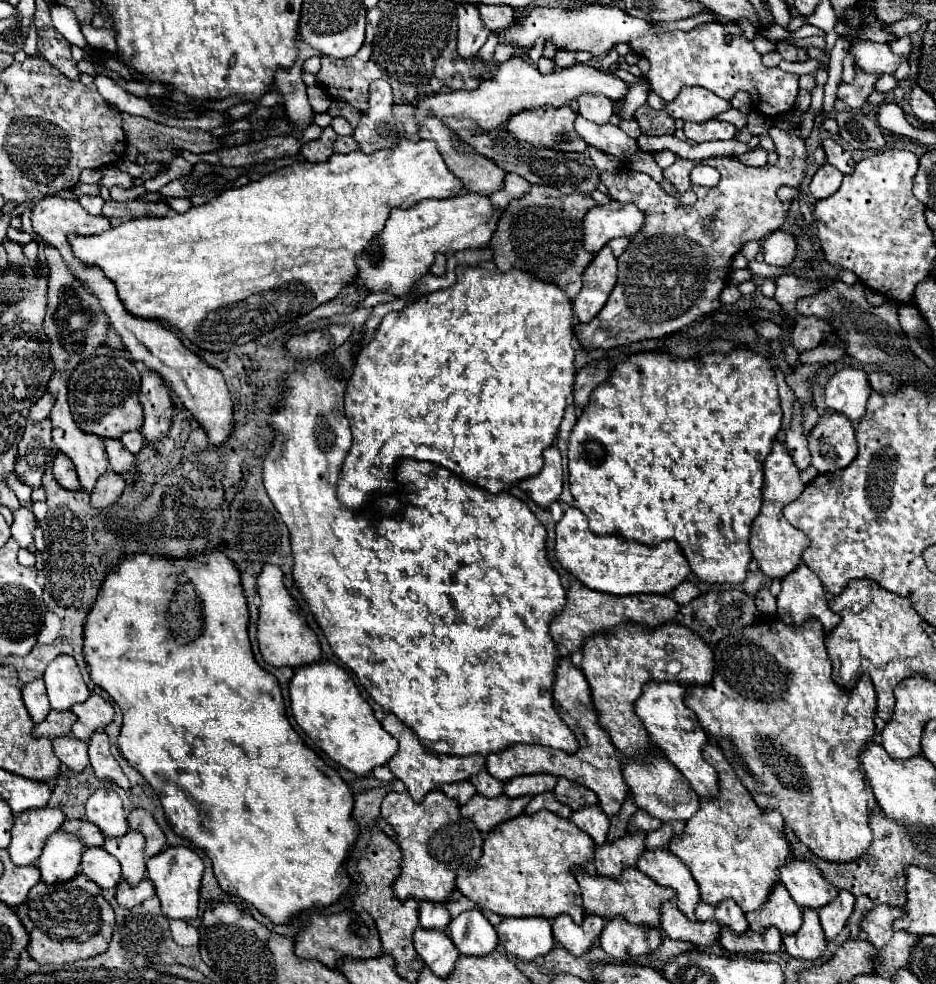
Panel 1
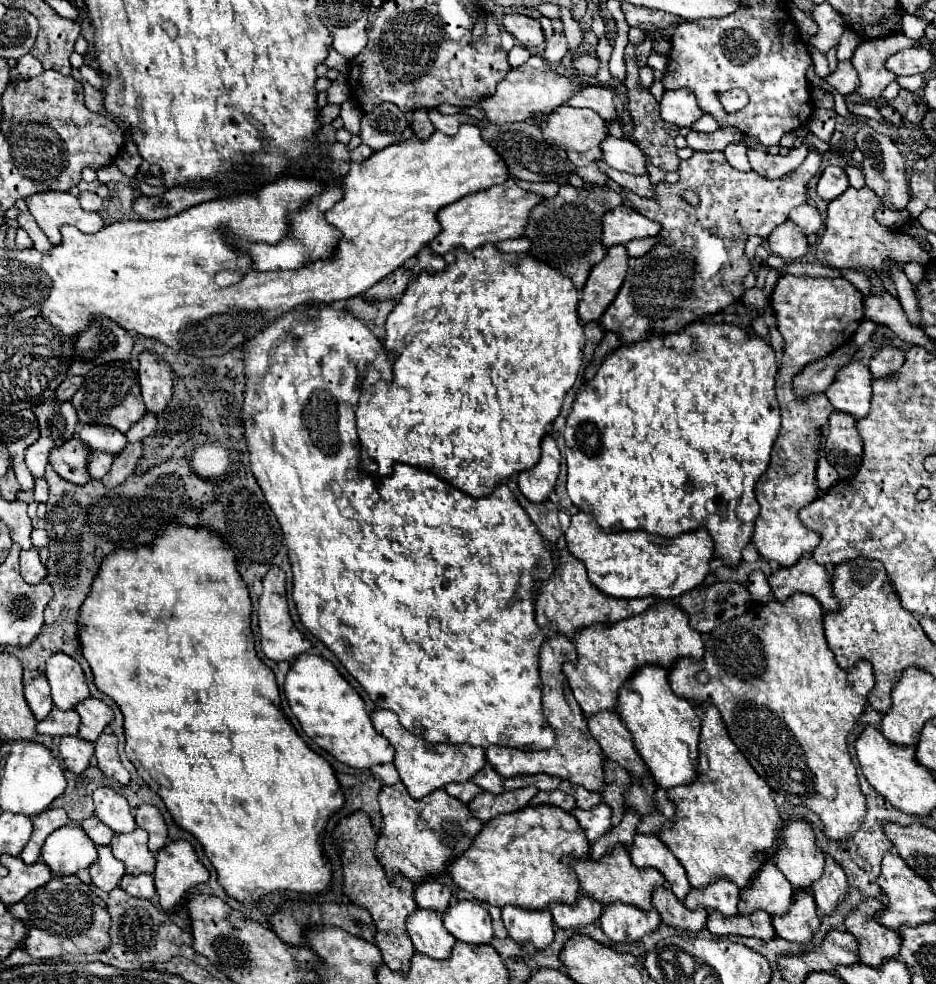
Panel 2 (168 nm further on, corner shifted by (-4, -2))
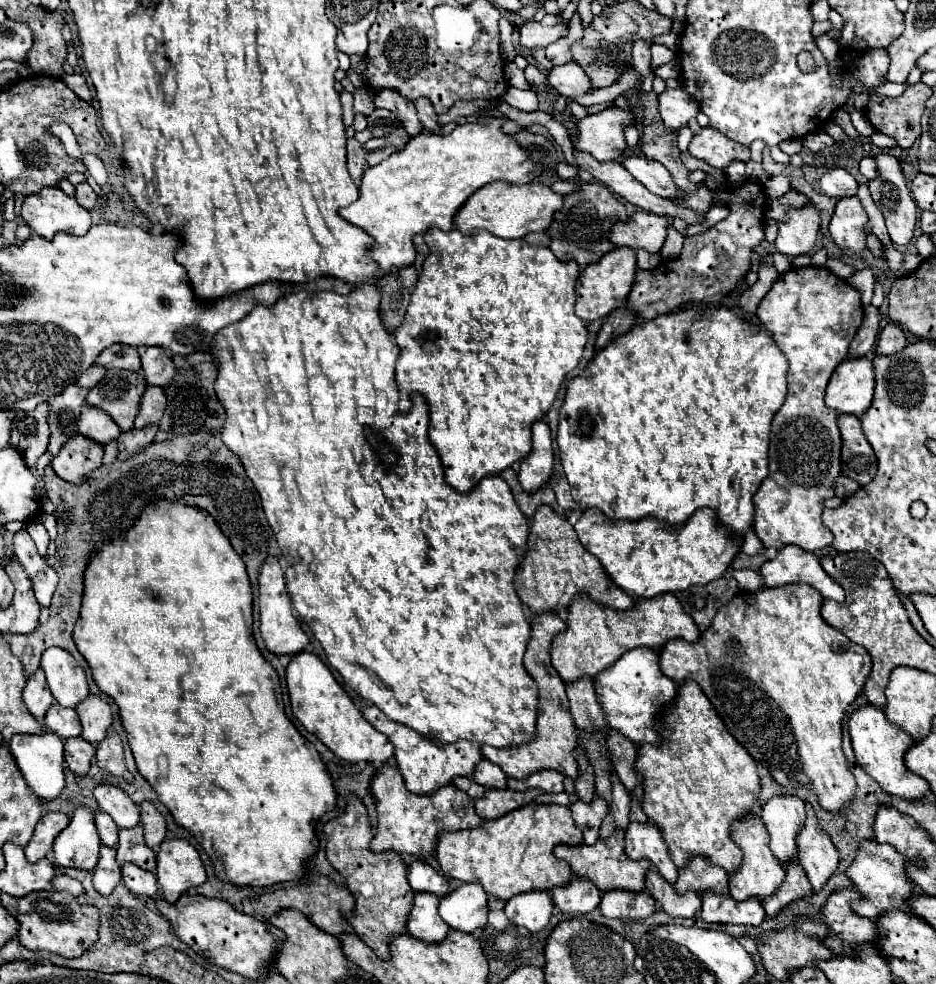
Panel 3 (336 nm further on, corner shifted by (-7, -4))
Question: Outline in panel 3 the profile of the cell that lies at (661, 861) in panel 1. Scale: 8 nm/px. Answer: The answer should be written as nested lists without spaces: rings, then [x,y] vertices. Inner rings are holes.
[[[631,822],[625,832],[625,854],[631,860],[649,860],[657,866],[659,874],[667,882],[677,880],[677,866],[669,858],[669,850],[665,840],[661,838],[661,830],[653,826],[653,822]]]

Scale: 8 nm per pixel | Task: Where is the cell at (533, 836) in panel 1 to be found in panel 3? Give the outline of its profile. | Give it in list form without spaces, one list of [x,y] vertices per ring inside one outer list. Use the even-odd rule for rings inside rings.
[[[531,802],[501,818],[485,820],[477,828],[441,832],[435,856],[443,874],[461,882],[477,882],[487,894],[509,900],[523,892],[553,890],[555,886],[567,884],[571,868],[567,862],[555,858],[553,848],[557,844],[577,846],[581,842],[581,830],[573,822],[567,806]]]

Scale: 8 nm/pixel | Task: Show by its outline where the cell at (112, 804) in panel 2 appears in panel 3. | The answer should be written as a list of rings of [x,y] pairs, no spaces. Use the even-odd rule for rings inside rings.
[[[101,784],[93,790],[93,796],[99,802],[99,810],[107,812],[119,828],[133,828],[139,824],[139,808],[121,788]]]

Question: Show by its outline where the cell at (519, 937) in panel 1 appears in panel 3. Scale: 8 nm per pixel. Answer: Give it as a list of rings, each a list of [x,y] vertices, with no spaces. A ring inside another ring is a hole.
[[[517,894],[517,898],[511,898],[505,904],[505,914],[509,922],[515,926],[527,928],[529,932],[543,930],[553,912],[553,900],[551,894]]]

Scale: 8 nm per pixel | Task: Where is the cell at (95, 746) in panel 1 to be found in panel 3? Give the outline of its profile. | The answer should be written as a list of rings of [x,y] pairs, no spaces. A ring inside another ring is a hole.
[[[117,734],[107,736],[103,742],[97,744],[97,754],[95,754],[97,766],[109,774],[121,776],[125,780],[131,780],[131,772],[125,766],[123,758],[123,742]]]

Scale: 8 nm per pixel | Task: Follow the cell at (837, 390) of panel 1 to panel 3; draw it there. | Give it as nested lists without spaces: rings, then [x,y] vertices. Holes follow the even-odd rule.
[[[869,358],[843,360],[827,384],[825,402],[841,414],[861,416],[873,400],[875,374]]]

